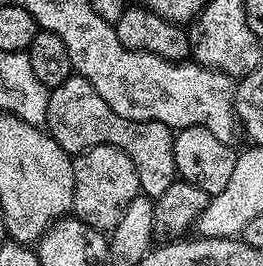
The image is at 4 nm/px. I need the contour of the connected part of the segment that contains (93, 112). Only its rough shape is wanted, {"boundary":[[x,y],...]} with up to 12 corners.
{"boundary":[[72,74],[50,89],[45,127],[65,152],[116,146],[143,197],[178,171],[164,122],[120,118]]}

